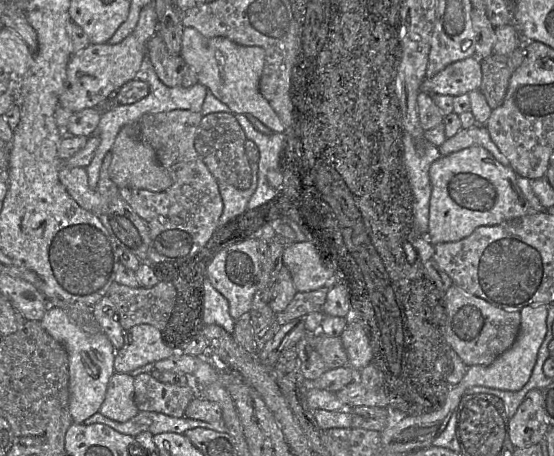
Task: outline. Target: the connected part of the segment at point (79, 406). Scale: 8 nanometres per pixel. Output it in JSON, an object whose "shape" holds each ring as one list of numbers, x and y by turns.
{"shape":[[49,306,40,321,42,328,66,349,69,359,69,410,73,423,81,424,100,410,107,384,115,373,115,348,101,331,88,334,80,329,60,307]]}

